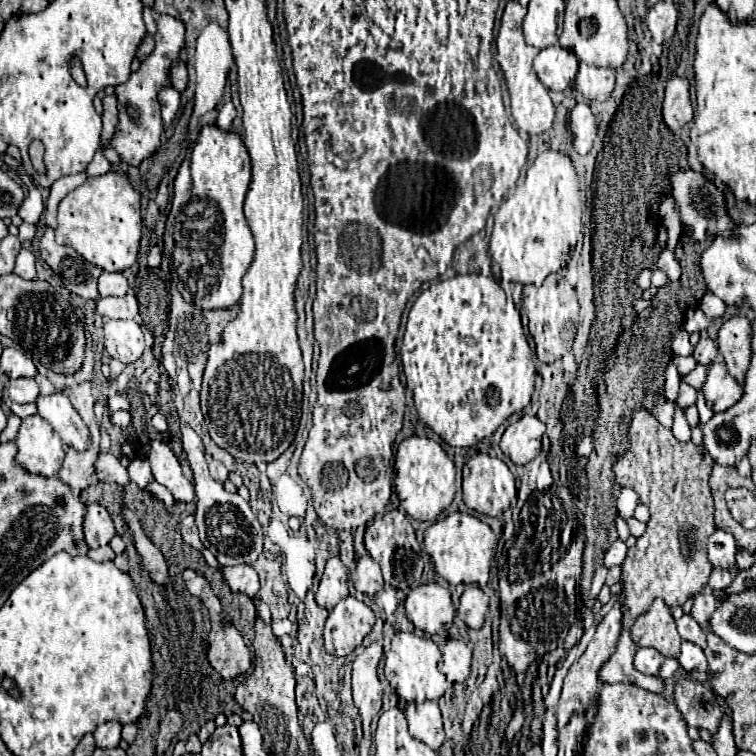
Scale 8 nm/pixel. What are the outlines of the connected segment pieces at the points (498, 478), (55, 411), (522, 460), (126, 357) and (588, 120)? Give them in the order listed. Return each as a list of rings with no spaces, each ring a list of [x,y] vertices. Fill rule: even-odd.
[[[477,453],[463,467],[462,494],[463,501],[469,509],[489,515],[489,517],[497,517],[511,505],[511,497],[517,497],[515,477],[501,459],[489,457],[485,453]],[[501,497],[503,497],[503,501],[501,501]]]
[[[55,391],[53,395],[39,397],[37,409],[39,415],[51,423],[53,431],[63,439],[67,447],[73,447],[75,451],[89,449],[91,445],[89,429],[65,393]]]
[[[521,415],[505,429],[499,443],[501,451],[515,465],[525,465],[539,455],[543,433],[545,433],[545,423],[541,423],[533,415]]]
[[[105,319],[103,335],[105,335],[107,353],[125,365],[135,363],[145,349],[145,337],[141,325],[135,321]]]
[[[577,103],[569,117],[569,129],[573,135],[573,147],[579,155],[587,155],[591,151],[593,139],[597,135],[597,121],[587,103]]]

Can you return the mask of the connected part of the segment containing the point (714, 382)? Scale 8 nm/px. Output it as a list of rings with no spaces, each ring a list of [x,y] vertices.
[[[715,361],[713,365],[709,365],[707,381],[703,383],[701,391],[705,395],[707,407],[715,413],[733,407],[743,397],[743,387],[737,383],[735,377],[729,375],[723,361]]]

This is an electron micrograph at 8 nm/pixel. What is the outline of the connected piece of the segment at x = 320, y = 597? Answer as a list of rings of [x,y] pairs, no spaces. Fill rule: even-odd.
[[[333,557],[325,565],[325,573],[323,573],[319,589],[315,593],[315,601],[317,601],[317,605],[331,611],[347,595],[349,595],[349,591],[347,591],[347,569],[343,567],[339,557]]]

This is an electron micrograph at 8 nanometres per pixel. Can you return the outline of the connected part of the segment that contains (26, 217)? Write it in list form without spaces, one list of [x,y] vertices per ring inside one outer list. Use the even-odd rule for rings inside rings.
[[[27,174],[20,175],[22,182],[28,189],[27,197],[23,201],[23,205],[19,207],[19,217],[25,223],[37,223],[41,219],[43,213],[43,199],[41,199],[41,191],[35,187],[32,179]]]

